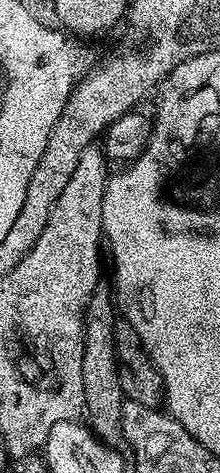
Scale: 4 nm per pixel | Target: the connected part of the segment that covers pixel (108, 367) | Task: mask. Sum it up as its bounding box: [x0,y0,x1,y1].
[81,287,129,451]

